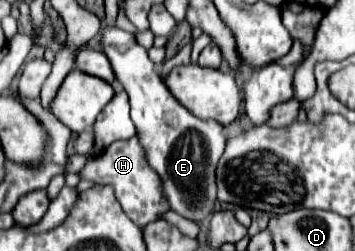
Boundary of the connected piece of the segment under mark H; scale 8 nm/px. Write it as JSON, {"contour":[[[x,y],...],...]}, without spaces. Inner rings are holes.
{"contour":[[[128,139],[128,141],[116,141],[108,149],[104,149],[100,155],[94,155],[78,173],[80,179],[92,181],[96,185],[112,185],[118,203],[126,211],[126,215],[138,225],[146,227],[148,223],[160,219],[164,211],[168,211],[168,203],[162,197],[160,191],[160,177],[152,173],[152,169],[146,167],[144,163],[144,153],[140,149],[138,139]]]}

